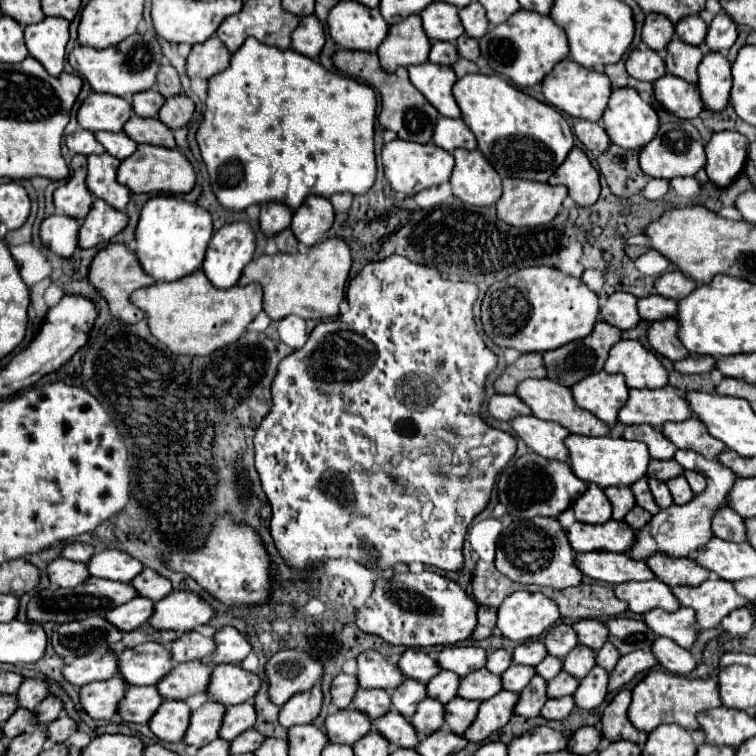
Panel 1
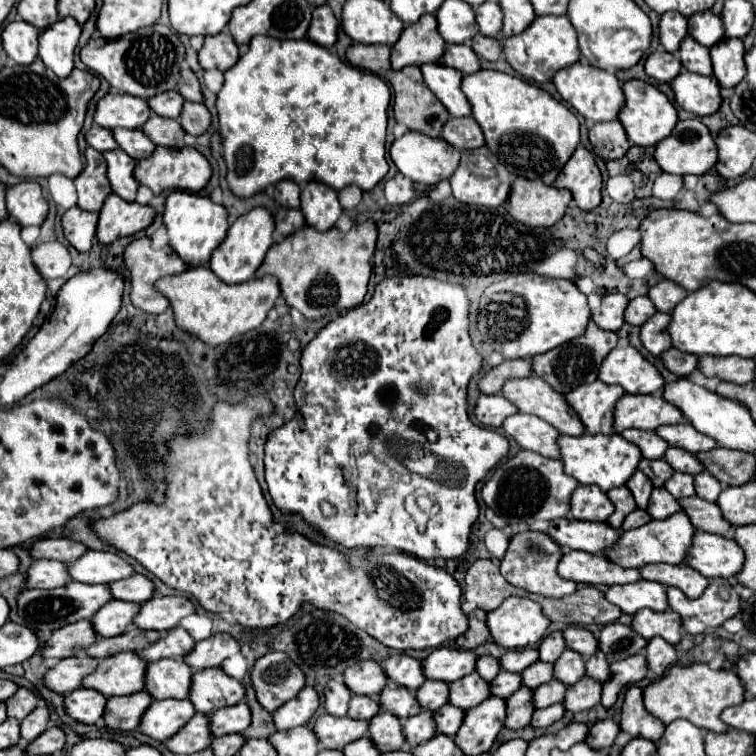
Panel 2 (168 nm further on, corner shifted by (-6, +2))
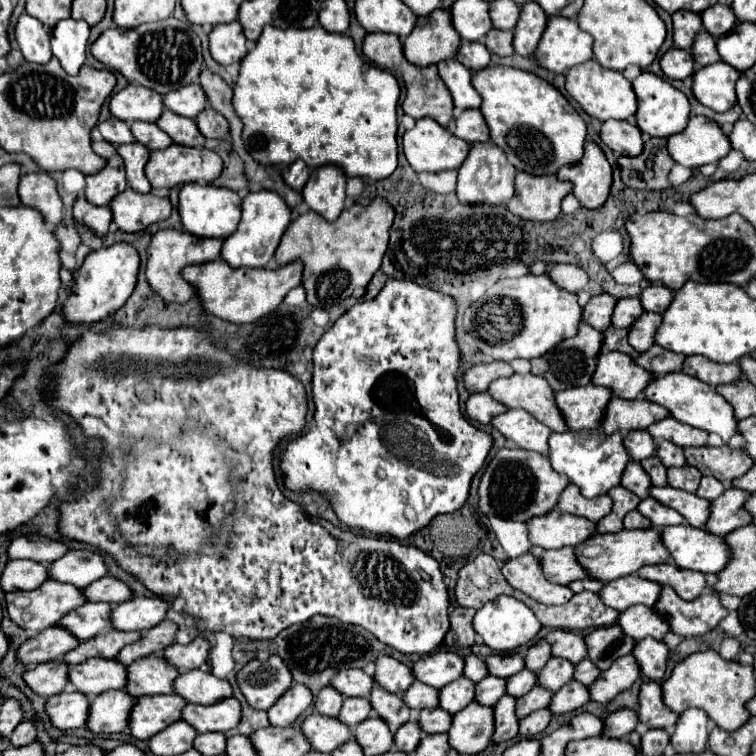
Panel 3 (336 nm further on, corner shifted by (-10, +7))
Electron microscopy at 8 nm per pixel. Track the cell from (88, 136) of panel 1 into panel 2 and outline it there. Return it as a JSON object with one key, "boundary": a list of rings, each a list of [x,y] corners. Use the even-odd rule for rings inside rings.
{"boundary":[[[92,125],[90,131],[86,131],[86,143],[90,147],[94,147],[96,151],[100,151],[100,153],[118,147],[114,137],[112,137],[112,131],[108,131],[108,129],[100,127],[100,125]]]}

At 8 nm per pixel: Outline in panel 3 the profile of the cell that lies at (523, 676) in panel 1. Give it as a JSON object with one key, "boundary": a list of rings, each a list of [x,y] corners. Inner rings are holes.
{"boundary":[[[486,676],[476,684],[476,696],[474,700],[482,706],[494,706],[500,696],[506,694],[506,680],[496,678],[496,676]]]}

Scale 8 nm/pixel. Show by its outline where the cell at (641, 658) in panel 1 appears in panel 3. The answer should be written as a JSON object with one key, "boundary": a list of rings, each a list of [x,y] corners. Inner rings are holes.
{"boundary":[[[624,656],[616,660],[608,670],[600,672],[600,676],[590,686],[590,700],[608,704],[612,698],[616,698],[620,692],[628,690],[640,676],[640,668],[634,660],[634,656]]]}

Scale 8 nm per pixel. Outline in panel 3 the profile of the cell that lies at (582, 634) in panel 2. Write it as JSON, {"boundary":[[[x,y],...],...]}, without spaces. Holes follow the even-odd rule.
{"boundary":[[[550,630],[544,636],[552,648],[554,658],[568,660],[572,664],[578,664],[580,660],[586,658],[586,648],[584,648],[584,636],[568,630]]]}

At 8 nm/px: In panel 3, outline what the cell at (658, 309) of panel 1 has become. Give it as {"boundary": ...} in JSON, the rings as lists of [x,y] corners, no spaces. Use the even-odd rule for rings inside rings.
{"boundary":[[[620,298],[616,302],[614,314],[612,314],[612,326],[614,328],[630,328],[630,324],[642,314],[642,306],[638,298]]]}

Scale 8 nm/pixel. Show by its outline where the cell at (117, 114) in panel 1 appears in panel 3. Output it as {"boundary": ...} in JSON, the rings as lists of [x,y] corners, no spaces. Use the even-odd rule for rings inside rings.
{"boundary":[[[128,84],[124,90],[112,96],[110,112],[122,122],[156,122],[164,110],[162,96],[138,84]]]}

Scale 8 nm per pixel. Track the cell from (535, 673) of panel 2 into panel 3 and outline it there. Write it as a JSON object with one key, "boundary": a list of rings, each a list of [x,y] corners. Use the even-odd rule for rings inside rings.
{"boundary":[[[522,670],[510,678],[506,678],[506,694],[520,698],[526,692],[530,692],[536,686],[536,674],[532,674],[530,670]]]}

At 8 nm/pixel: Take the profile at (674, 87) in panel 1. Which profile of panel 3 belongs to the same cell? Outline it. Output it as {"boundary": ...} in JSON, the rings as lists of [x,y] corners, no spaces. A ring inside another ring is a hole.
{"boundary":[[[716,62],[694,72],[692,92],[700,104],[712,108],[714,112],[726,112],[736,104],[736,80],[740,72],[726,62]]]}

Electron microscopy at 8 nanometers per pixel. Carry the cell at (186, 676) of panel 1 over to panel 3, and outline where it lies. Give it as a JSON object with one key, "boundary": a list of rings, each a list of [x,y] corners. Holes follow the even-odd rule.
{"boundary":[[[146,656],[128,666],[126,688],[130,696],[152,696],[152,694],[170,694],[172,680],[176,680],[178,670],[166,664],[160,656]]]}

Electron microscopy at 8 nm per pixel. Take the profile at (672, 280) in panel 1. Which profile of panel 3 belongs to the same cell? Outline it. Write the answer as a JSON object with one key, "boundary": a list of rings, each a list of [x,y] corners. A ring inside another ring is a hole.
{"boundary":[[[662,284],[648,286],[648,288],[640,294],[640,302],[642,302],[642,308],[644,308],[644,310],[664,314],[666,308],[670,306],[670,302],[672,302],[672,292],[670,292],[668,288],[664,288]]]}

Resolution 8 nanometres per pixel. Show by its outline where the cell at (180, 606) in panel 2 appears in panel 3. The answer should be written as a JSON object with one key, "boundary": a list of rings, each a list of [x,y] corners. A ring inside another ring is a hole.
{"boundary":[[[138,596],[138,598],[126,600],[124,604],[112,606],[110,622],[112,622],[112,628],[122,632],[130,632],[130,630],[142,632],[160,624],[166,616],[166,610],[168,610],[168,604],[162,598]]]}

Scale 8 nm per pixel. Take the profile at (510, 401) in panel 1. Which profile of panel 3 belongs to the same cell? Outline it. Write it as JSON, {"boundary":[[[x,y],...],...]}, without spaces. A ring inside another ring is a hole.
{"boundary":[[[488,392],[470,394],[470,398],[466,400],[466,414],[480,424],[488,424],[492,420],[492,416],[498,416],[506,410],[508,408],[504,404],[496,402]]]}

